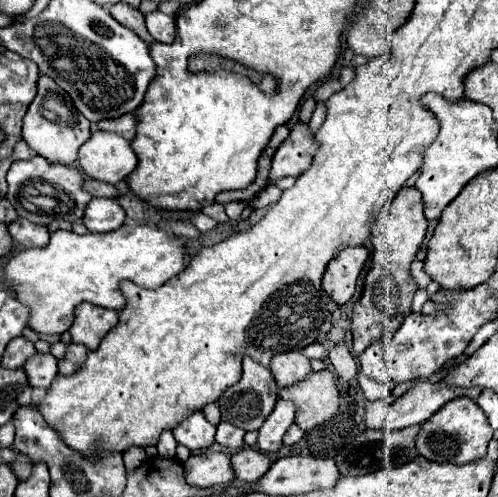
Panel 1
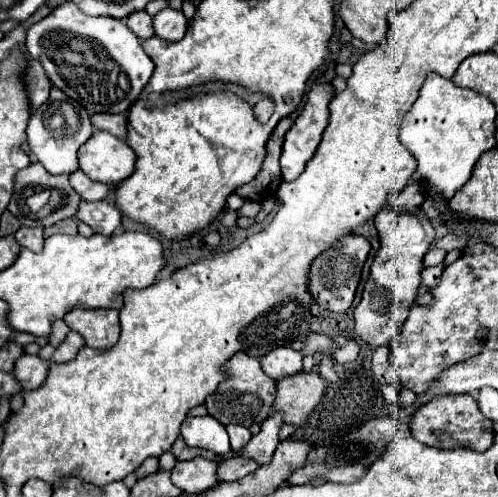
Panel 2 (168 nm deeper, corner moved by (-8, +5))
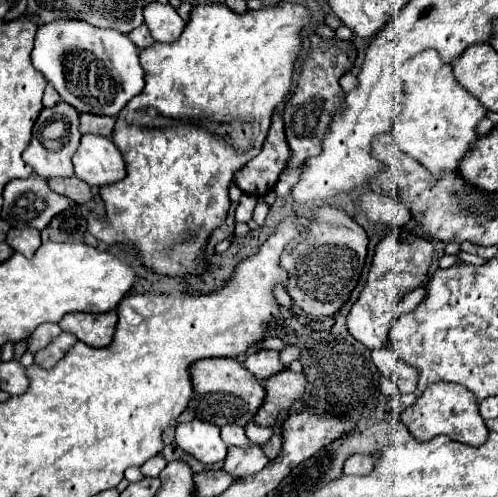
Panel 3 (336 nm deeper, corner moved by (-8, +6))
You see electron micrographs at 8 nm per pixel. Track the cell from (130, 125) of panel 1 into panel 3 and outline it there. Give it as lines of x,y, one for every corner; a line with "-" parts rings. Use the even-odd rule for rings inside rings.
80,114
80,132
82,134
100,134
110,136
114,128
114,118
108,116
92,116
92,114

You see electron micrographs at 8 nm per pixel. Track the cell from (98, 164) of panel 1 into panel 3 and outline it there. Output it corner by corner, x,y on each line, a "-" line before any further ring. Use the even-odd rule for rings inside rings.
82,136
80,146
72,158
74,172
90,186
104,186
126,176
126,166
120,150
104,136

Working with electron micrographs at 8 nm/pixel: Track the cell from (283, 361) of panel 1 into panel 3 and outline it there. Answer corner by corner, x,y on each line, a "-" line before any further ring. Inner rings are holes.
260,350
260,352
254,352
254,354
246,356
244,366
246,366
256,378
260,378
260,380
266,380
266,378
270,378
272,374
284,370
284,366
282,366
276,350

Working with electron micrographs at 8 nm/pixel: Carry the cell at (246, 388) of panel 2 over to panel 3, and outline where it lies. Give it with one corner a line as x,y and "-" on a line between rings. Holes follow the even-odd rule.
208,358
198,360
190,366
190,382
192,382
192,398
188,402
188,410
194,412
198,420
206,420
214,426
238,424
246,426
264,400
264,386
258,378
252,378
244,364
236,358

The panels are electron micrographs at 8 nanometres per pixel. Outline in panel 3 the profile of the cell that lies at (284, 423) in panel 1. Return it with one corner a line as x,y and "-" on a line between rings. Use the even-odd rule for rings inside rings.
254,444
248,450
228,448
228,456
224,460
222,470
238,480
238,478
246,478
260,472
266,464
268,464
268,458
264,458
260,444

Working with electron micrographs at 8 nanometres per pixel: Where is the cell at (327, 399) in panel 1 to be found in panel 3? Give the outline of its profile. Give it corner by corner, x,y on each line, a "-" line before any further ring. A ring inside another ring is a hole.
282,370
278,374
274,374
272,378
264,380
266,396
252,420
258,426
276,424
278,414
282,410
290,408
294,404
294,400
298,400
304,394
304,388
306,388
306,376
292,372
292,370

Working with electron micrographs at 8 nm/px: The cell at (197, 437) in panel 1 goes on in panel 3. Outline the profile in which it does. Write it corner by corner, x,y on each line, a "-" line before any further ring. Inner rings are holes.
192,420
176,426
176,444
202,464
222,462
226,458
226,446
220,438
220,428
208,422

